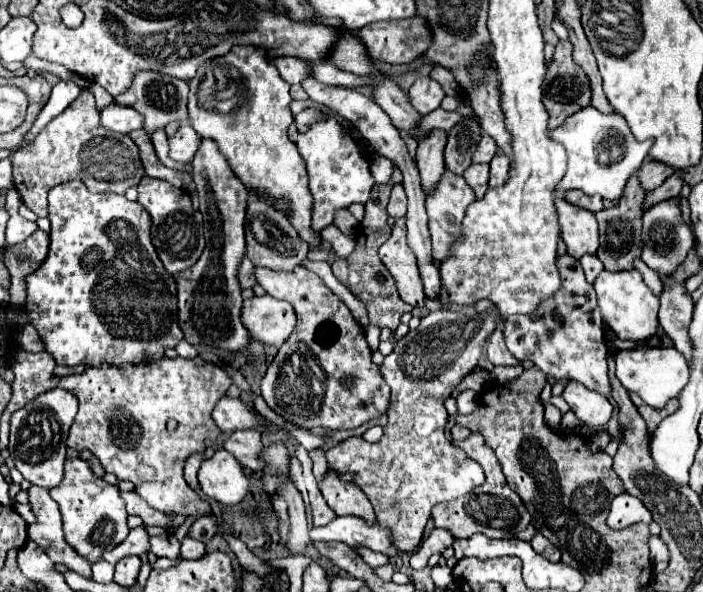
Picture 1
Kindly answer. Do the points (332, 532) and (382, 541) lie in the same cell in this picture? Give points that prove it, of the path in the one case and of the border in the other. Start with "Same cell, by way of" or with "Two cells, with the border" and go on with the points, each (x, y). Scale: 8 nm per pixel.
Same cell, by way of (371, 532)

